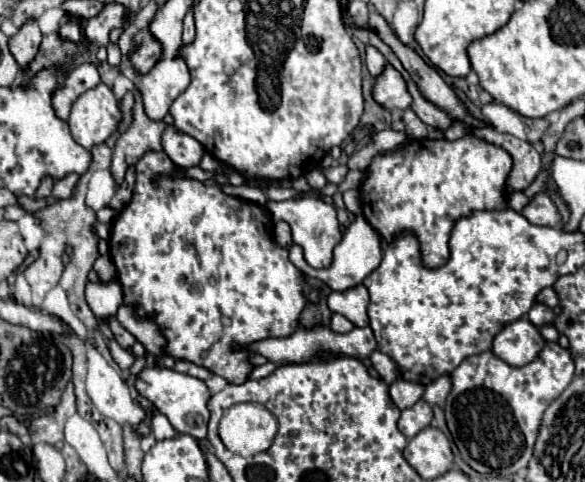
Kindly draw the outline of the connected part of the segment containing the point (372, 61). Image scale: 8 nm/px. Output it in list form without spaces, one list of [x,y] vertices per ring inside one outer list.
[[[367,46],[366,48],[366,65],[372,76],[378,76],[384,66],[385,60],[382,54],[374,47]]]

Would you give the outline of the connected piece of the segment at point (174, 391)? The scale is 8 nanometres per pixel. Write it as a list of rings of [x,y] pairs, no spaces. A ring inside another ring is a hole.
[[[145,368],[139,374],[135,386],[137,386],[139,394],[145,396],[155,406],[155,410],[159,410],[163,416],[167,416],[167,420],[171,422],[171,426],[175,428],[175,432],[179,436],[189,434],[197,440],[205,440],[207,422],[209,422],[207,402],[211,398],[211,390],[205,386],[203,380],[177,372],[177,370],[169,370],[169,368]]]

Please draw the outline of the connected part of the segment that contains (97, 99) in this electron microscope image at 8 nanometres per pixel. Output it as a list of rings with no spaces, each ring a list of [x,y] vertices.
[[[99,84],[73,102],[67,124],[75,142],[89,150],[103,144],[117,130],[119,120],[119,102],[109,86]]]

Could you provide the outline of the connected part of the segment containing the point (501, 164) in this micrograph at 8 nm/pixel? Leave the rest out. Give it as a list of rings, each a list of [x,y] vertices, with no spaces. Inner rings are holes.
[[[465,136],[459,140],[411,140],[401,150],[375,156],[365,170],[365,180],[361,182],[361,208],[367,222],[377,230],[385,242],[393,242],[405,232],[411,232],[419,240],[423,266],[435,270],[443,266],[449,258],[449,234],[455,222],[463,216],[471,216],[477,210],[505,210],[507,208],[507,176],[511,172],[513,160],[501,146],[489,144],[477,136]]]

